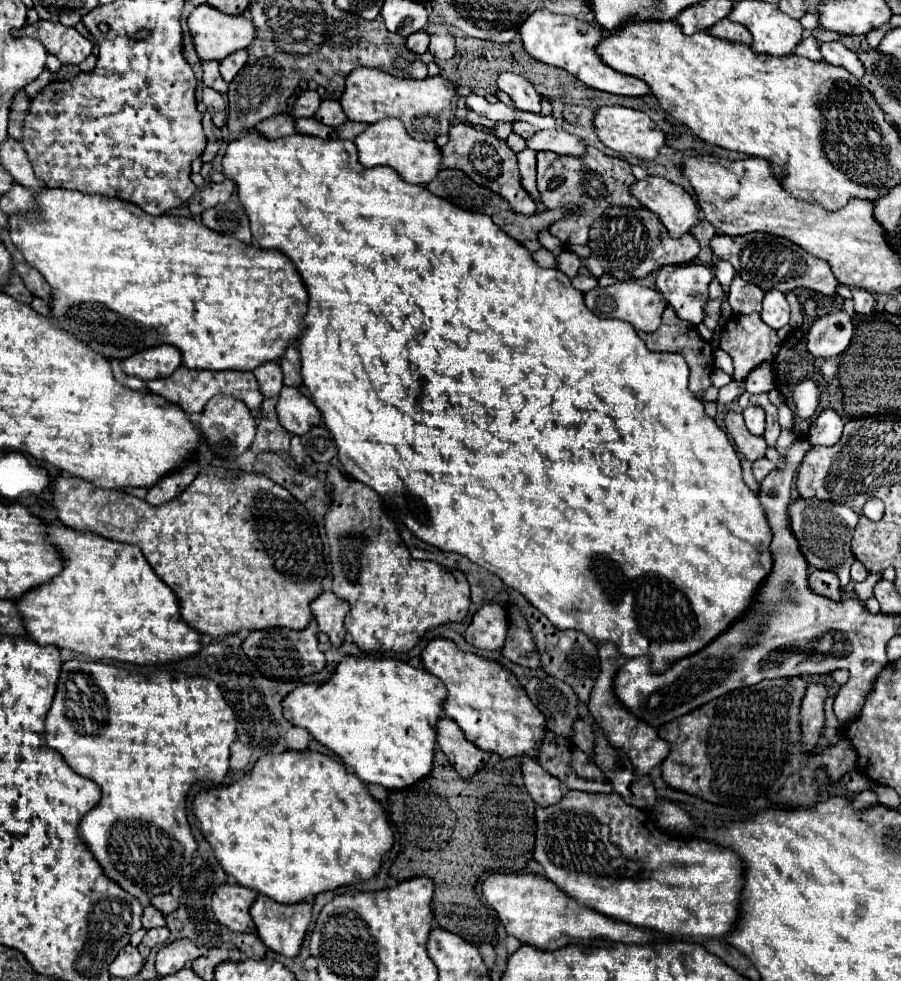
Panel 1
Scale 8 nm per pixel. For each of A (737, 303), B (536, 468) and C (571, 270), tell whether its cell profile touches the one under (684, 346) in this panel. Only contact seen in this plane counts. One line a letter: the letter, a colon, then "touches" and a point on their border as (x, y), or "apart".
A: apart
B: touches (671, 352)
C: apart

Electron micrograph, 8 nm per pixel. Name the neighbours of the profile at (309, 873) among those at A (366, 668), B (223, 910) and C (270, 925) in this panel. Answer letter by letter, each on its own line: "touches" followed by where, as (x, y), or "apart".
A: touches (353, 772)
B: touches (244, 885)
C: touches (280, 902)

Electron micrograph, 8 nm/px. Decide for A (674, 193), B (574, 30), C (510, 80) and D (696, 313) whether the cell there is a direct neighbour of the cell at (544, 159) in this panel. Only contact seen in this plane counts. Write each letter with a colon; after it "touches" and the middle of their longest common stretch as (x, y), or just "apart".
A: touches (634, 194)
B: apart
C: apart
D: apart

